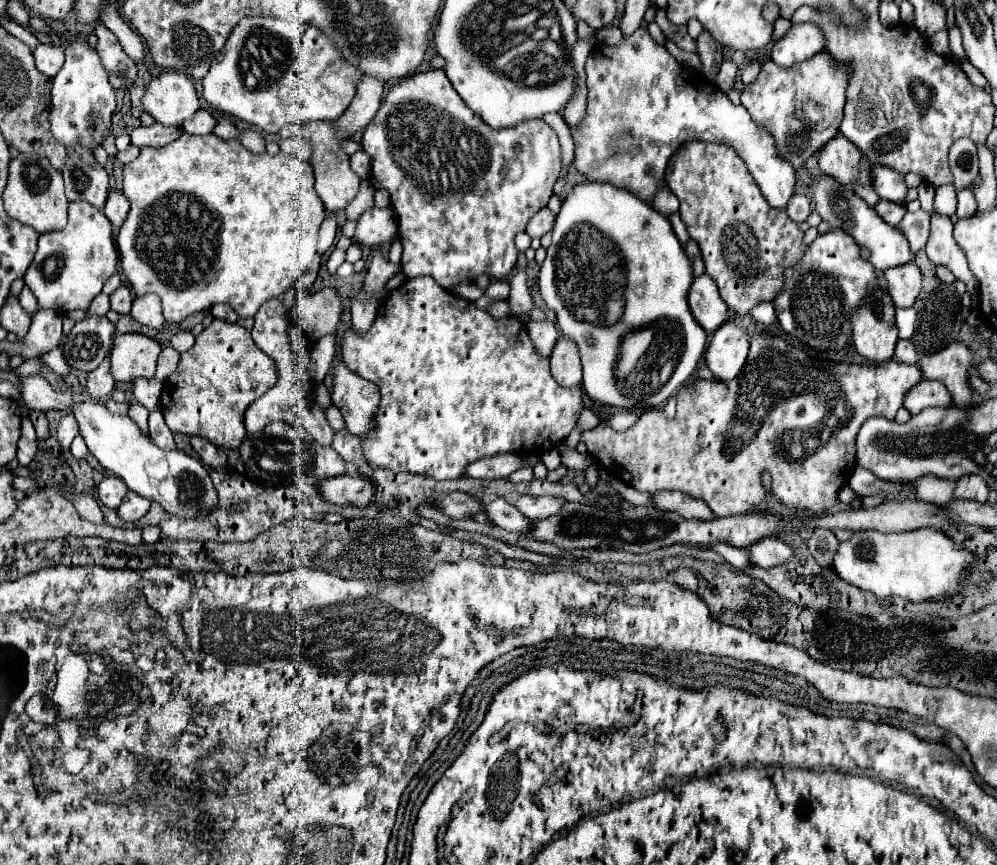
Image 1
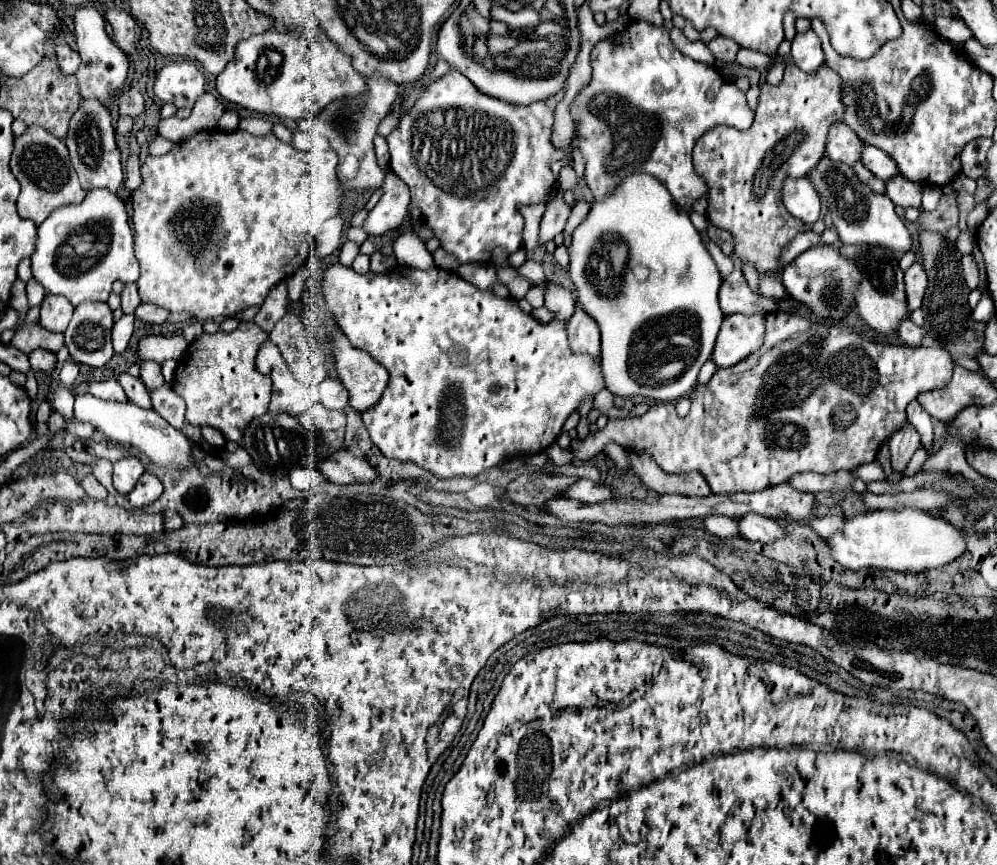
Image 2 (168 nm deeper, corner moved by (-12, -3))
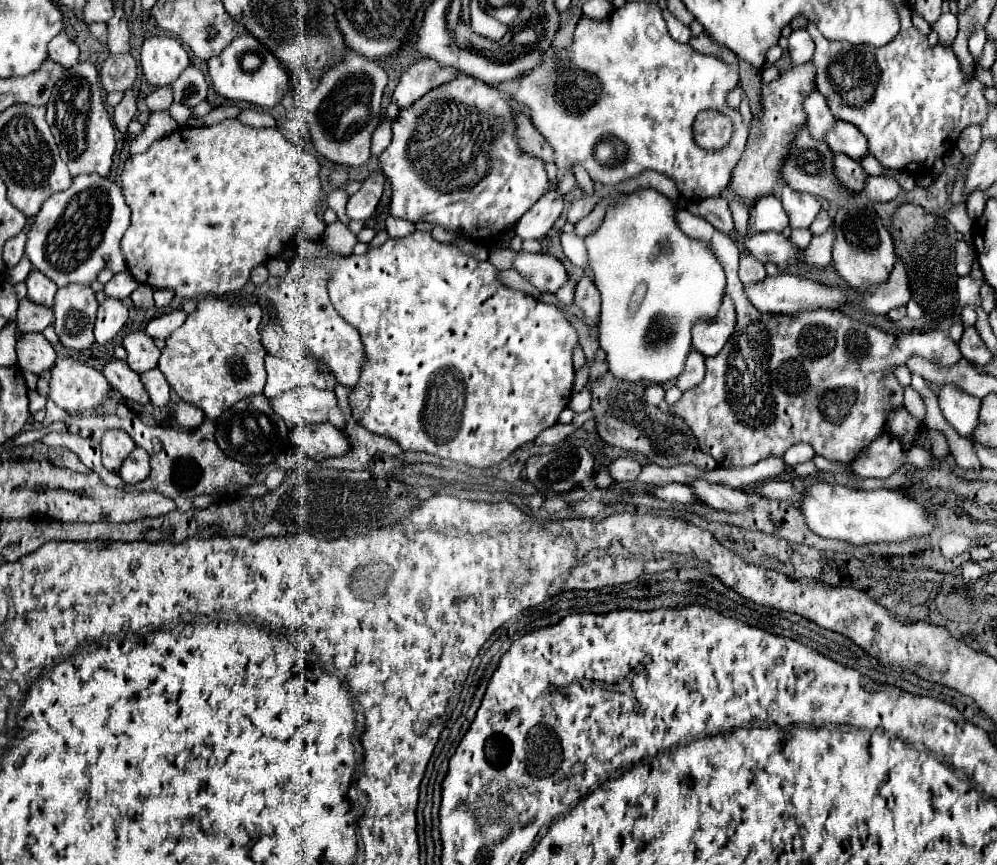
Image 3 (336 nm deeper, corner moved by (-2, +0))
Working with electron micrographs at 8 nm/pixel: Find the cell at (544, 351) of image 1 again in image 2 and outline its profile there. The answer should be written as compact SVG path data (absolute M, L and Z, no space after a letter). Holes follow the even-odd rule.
M542 283L546 295L546 307L556 315L558 321L568 321L574 313L576 299L570 289L556 283Z

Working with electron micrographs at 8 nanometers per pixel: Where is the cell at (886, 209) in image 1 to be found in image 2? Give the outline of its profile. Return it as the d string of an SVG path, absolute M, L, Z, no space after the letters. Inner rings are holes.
M896 175L892 179L888 179L886 183L886 195L894 201L894 205L902 205L902 207L918 207L920 209L920 201L922 201L922 183L912 183L910 179L904 179L904 175Z

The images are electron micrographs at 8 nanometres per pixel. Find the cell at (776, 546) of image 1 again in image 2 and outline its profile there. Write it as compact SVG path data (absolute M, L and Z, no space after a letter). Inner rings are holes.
M748 513L738 521L738 529L746 539L752 541L762 541L762 543L772 543L774 539L784 537L784 529L780 527L778 521L758 515L758 513Z

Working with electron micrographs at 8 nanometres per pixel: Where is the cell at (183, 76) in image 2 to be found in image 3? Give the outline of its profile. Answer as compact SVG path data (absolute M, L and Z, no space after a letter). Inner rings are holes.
M152 36L142 44L140 64L152 86L172 86L172 82L190 66L190 58L180 40L170 36Z

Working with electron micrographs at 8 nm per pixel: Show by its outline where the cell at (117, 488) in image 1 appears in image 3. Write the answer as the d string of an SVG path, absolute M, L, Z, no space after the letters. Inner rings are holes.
M108 430L102 436L102 464L110 472L118 472L126 456L136 448L132 438L122 430Z

